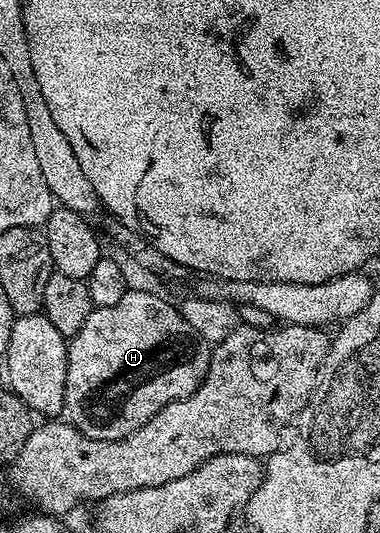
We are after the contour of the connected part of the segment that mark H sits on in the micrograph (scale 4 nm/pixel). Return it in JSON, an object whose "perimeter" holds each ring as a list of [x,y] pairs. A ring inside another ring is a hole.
{"perimeter":[[[128,290],[125,296],[121,296],[121,301],[111,305],[110,308],[94,307],[89,320],[85,320],[85,324],[81,327],[81,332],[74,334],[68,341],[67,375],[65,376],[65,414],[71,425],[78,428],[85,436],[89,436],[93,440],[121,440],[122,438],[128,438],[130,434],[137,432],[137,428],[141,428],[146,422],[153,420],[153,416],[157,416],[157,412],[161,412],[163,406],[168,406],[185,396],[189,396],[201,384],[201,380],[209,368],[212,347],[195,334],[193,328],[186,323],[181,311],[174,305],[171,307],[164,298],[158,294]]]}

